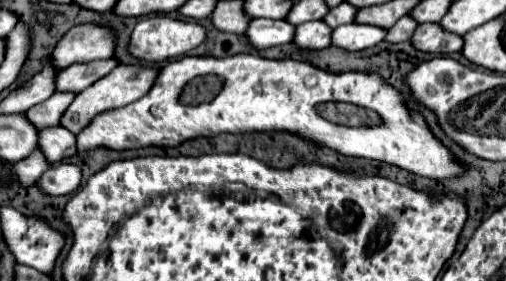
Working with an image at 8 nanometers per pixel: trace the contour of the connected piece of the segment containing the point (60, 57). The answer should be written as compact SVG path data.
M95 23L75 25L65 33L53 51L53 65L65 69L71 63L87 63L95 59L109 59L115 55L117 33L111 27Z

